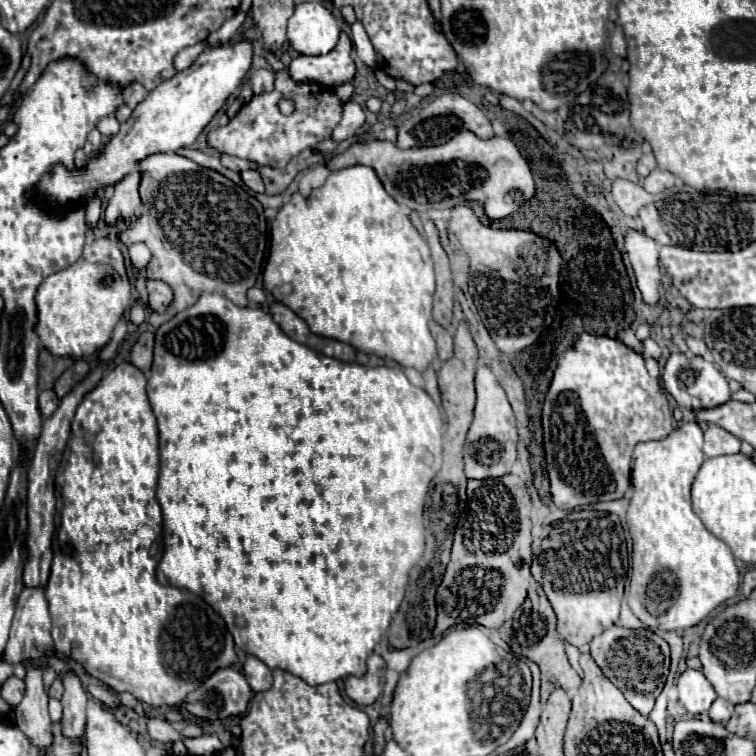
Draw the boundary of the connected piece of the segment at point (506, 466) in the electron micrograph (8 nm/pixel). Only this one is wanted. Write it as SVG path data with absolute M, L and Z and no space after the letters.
M477 367L475 373L475 419L467 433L465 445L465 477L467 479L495 479L511 471L511 465L517 459L517 429L513 409L505 397L503 387L497 383L489 367Z

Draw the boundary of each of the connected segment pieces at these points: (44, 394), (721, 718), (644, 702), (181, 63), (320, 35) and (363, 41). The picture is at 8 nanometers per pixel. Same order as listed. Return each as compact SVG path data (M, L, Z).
M41 391L39 393L39 411L43 415L43 419L51 417L51 413L57 409L59 399L55 397L55 391Z
M715 699L711 709L709 709L709 717L713 721L717 721L717 723L723 723L723 725L729 721L731 713L733 713L733 705L729 701L725 701L725 699Z
M613 625L591 641L591 657L603 671L603 675L625 695L625 699L647 717L655 705L657 695L663 689L669 673L669 645L651 629L625 629Z
M201 41L199 45L191 45L191 47L183 49L183 51L179 51L179 53L175 55L175 69L177 69L177 71L187 69L187 67L199 57L199 53L205 49L205 45L207 45L207 41Z
M305 1L295 7L287 37L301 55L327 55L339 41L339 25L323 3Z
M357 21L351 25L351 39L353 39L353 45L355 45L355 51L357 51L357 57L371 69L375 69L375 51L373 51L373 45L363 29L363 25Z

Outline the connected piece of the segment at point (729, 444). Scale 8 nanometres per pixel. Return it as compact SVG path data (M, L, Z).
M709 425L709 429L705 431L703 453L707 457L739 453L739 449L741 449L741 441L735 435L731 435L729 431L725 431L725 429L717 427L717 425Z

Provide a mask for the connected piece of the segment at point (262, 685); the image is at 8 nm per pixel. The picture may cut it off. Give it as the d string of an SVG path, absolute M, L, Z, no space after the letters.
M249 655L247 661L243 663L243 675L247 677L247 683L251 685L253 691L267 691L273 683L271 669L253 655Z

